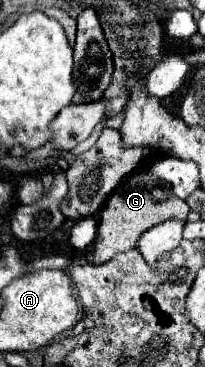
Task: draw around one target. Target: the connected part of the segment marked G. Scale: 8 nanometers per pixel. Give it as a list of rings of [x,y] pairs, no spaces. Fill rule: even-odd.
[[[137,169],[129,173],[127,177],[121,179],[121,183],[115,187],[111,197],[107,199],[99,225],[97,225],[97,237],[93,241],[93,251],[91,251],[91,263],[101,265],[113,259],[113,255],[129,251],[137,239],[153,225],[159,225],[167,219],[181,219],[185,221],[189,213],[189,205],[183,199],[177,199],[169,187],[169,183],[155,179],[147,175],[145,169]]]

